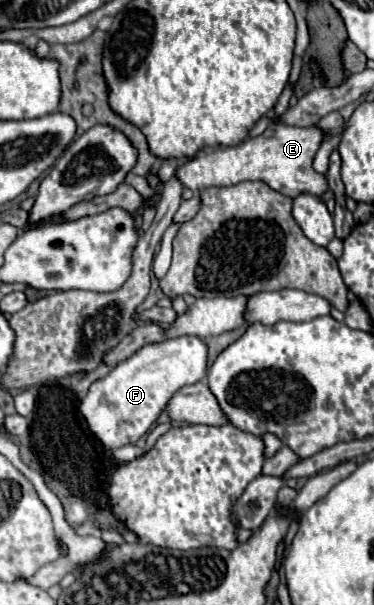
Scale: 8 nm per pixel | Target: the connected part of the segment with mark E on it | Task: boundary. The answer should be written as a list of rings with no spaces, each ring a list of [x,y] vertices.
[[[272,125],[272,129],[264,131],[260,137],[252,137],[252,141],[242,141],[236,147],[218,147],[208,153],[198,155],[194,161],[178,167],[180,181],[196,191],[206,187],[228,187],[242,181],[264,181],[274,191],[284,193],[288,197],[296,197],[300,193],[324,195],[330,191],[326,175],[314,171],[312,161],[314,155],[324,141],[326,131],[320,127],[288,127],[288,125]]]

